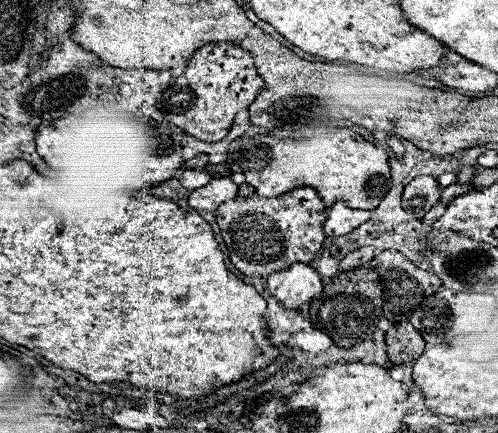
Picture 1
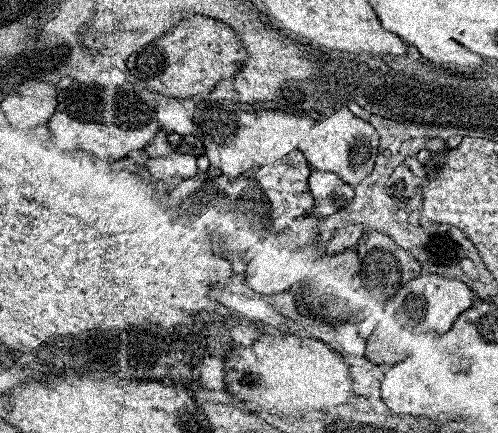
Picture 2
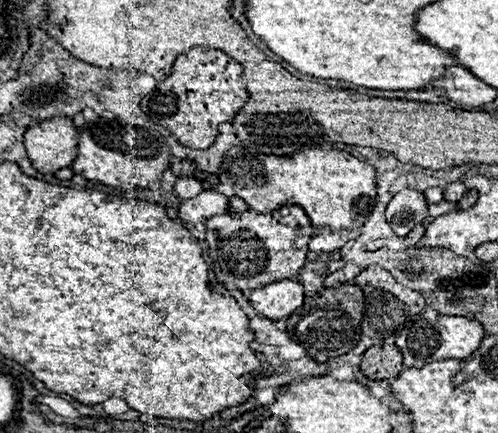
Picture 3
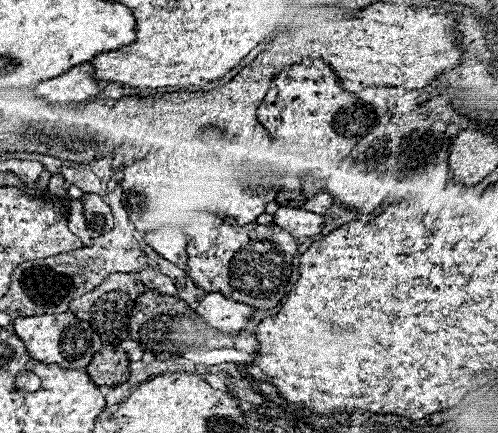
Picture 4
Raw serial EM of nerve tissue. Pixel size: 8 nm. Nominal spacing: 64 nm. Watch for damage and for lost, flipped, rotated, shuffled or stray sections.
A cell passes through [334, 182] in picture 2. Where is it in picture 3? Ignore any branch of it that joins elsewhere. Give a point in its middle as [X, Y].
[326, 241]

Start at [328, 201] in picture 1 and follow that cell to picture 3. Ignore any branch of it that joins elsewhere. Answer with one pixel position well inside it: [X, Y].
[338, 192]

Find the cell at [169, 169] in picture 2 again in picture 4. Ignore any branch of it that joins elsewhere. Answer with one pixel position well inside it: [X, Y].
[299, 225]

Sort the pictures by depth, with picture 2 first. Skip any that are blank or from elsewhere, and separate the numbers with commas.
2, 4, 1, 3

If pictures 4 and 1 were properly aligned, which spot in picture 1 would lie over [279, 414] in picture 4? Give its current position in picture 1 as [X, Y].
[234, 396]

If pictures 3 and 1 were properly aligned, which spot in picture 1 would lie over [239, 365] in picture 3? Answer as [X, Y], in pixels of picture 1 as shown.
[262, 360]

